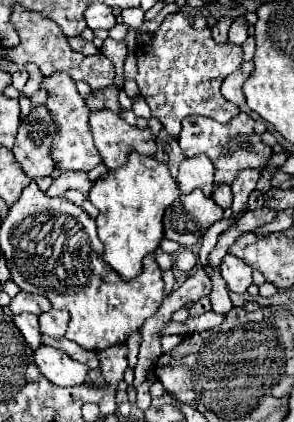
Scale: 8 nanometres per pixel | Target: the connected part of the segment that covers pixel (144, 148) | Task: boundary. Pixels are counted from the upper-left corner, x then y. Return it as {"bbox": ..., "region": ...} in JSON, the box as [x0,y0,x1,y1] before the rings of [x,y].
{"bbox":[89,110,155,168],"region":[[[95,110],[89,116],[95,148],[99,150],[107,168],[119,168],[125,162],[129,150],[155,154],[155,138],[151,128],[137,128],[127,124],[113,110]]]}

